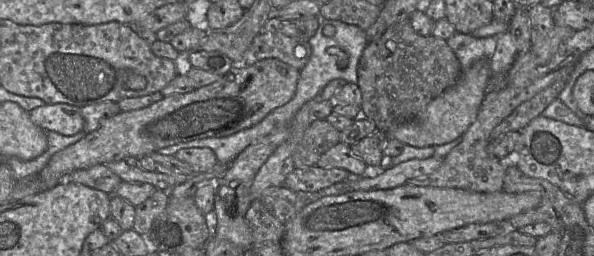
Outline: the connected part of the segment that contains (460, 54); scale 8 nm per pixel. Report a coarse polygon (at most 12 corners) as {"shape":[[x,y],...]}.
{"shape":[[456,31],[446,41],[461,71],[491,58],[496,37],[478,38]]}

